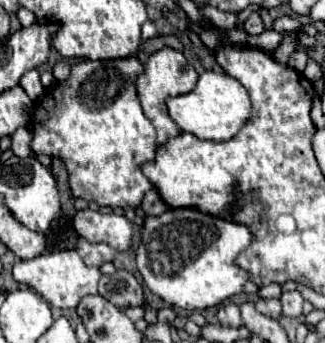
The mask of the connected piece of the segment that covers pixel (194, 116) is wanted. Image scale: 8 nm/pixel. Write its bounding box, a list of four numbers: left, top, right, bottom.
[165,71,251,141]

